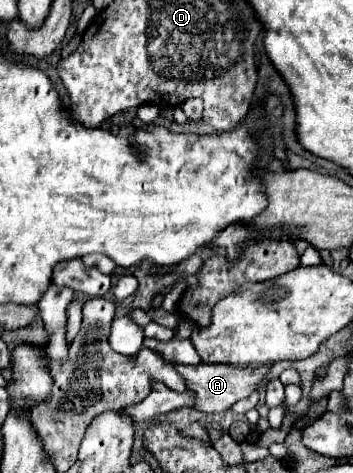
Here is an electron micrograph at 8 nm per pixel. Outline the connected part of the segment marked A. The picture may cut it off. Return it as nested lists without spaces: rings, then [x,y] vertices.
[[[199,362],[195,366],[185,366],[185,364],[177,364],[179,374],[185,378],[187,388],[191,388],[197,394],[197,402],[195,408],[207,414],[221,414],[231,410],[231,406],[237,400],[247,398],[251,392],[261,388],[261,382],[267,378],[267,374],[271,372],[275,364],[265,364],[265,368],[237,368],[235,364],[205,364]]]

